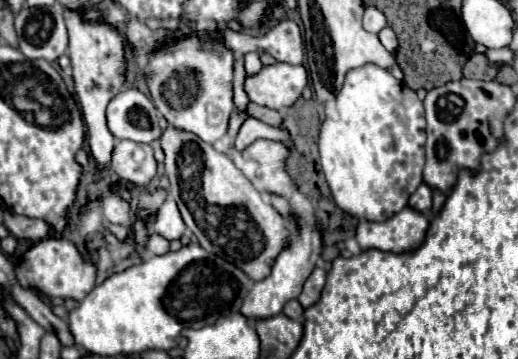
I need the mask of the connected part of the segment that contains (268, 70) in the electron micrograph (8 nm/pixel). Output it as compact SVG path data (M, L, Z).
M274 62L270 66L262 66L258 74L246 76L244 92L254 104L282 110L292 106L302 96L308 80L304 66Z

